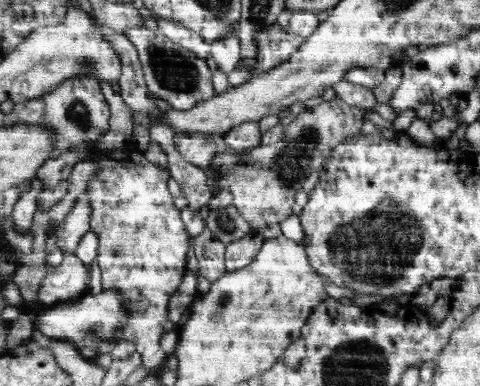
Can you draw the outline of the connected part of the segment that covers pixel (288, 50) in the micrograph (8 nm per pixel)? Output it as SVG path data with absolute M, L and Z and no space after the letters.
M277 20L270 24L263 24L260 28L257 28L251 35L253 40L253 46L255 46L255 53L253 57L241 56L236 63L234 69L242 69L246 76L244 79L259 79L259 77L265 77L267 73L271 73L275 67L279 65L285 65L292 61L295 54L299 54L302 46L307 44L308 37L305 35L297 35L297 33L291 32L291 30L285 29L281 23L277 23Z

